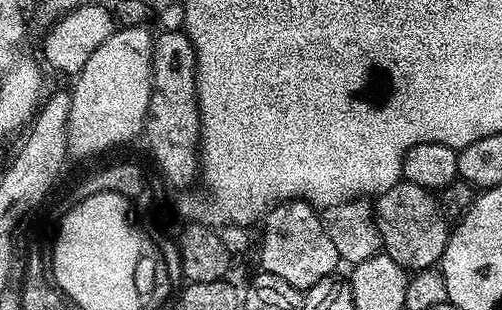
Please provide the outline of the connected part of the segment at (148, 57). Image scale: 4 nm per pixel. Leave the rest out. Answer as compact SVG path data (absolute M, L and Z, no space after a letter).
M147 25L138 27L121 26L112 31L111 36L106 39L94 51L94 56L90 56L90 60L86 60L86 64L81 68L80 73L75 75L73 86L70 86L72 95L72 103L70 104L70 120L68 121L68 148L73 155L75 154L96 154L99 150L108 150L111 146L116 146L119 142L128 142L132 137L139 135L144 129L144 121L146 120L146 112L150 104L150 96L152 95L152 44L154 41L153 31L148 31Z

